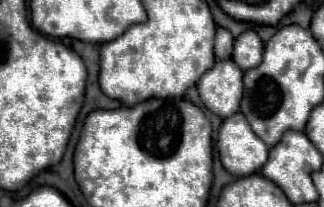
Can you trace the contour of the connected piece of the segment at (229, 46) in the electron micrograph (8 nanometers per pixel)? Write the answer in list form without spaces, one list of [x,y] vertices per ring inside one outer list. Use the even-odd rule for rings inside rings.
[[[217,28],[217,36],[215,36],[215,58],[231,58],[233,52],[233,36],[229,30],[225,28]]]

